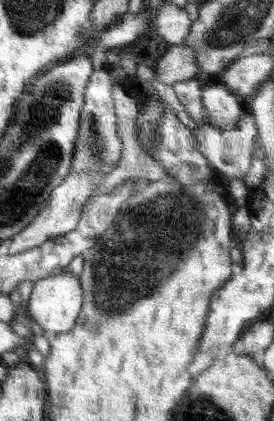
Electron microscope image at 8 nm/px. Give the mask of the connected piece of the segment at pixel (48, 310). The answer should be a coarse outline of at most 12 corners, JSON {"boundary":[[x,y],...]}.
{"boundary":[[71,271],[35,280],[27,315],[50,336],[69,331],[83,290]]}

